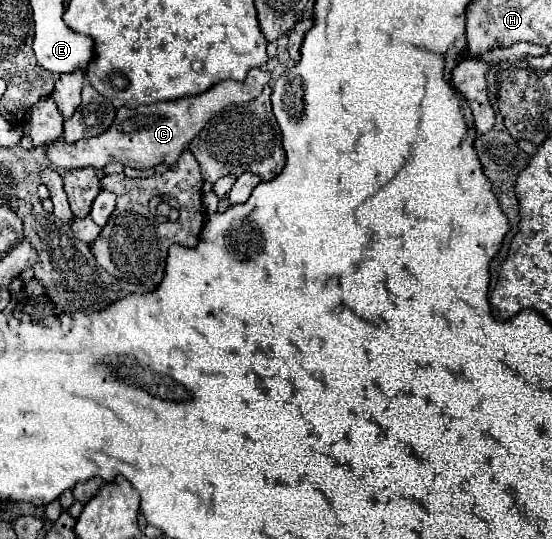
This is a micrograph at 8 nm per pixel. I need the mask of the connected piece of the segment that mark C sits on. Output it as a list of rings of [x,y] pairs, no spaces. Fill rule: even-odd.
[[[254,67],[248,71],[246,81],[242,83],[220,81],[202,95],[182,97],[176,101],[160,101],[154,105],[140,105],[136,109],[122,107],[116,111],[116,117],[106,133],[90,139],[80,139],[78,143],[72,145],[58,139],[44,147],[46,157],[58,169],[82,169],[82,167],[102,169],[108,163],[122,163],[132,169],[152,169],[156,165],[172,165],[176,163],[180,153],[188,147],[188,141],[202,131],[204,121],[208,121],[214,113],[218,113],[230,103],[252,101],[256,95],[260,95],[270,77],[272,77],[270,71]]]

